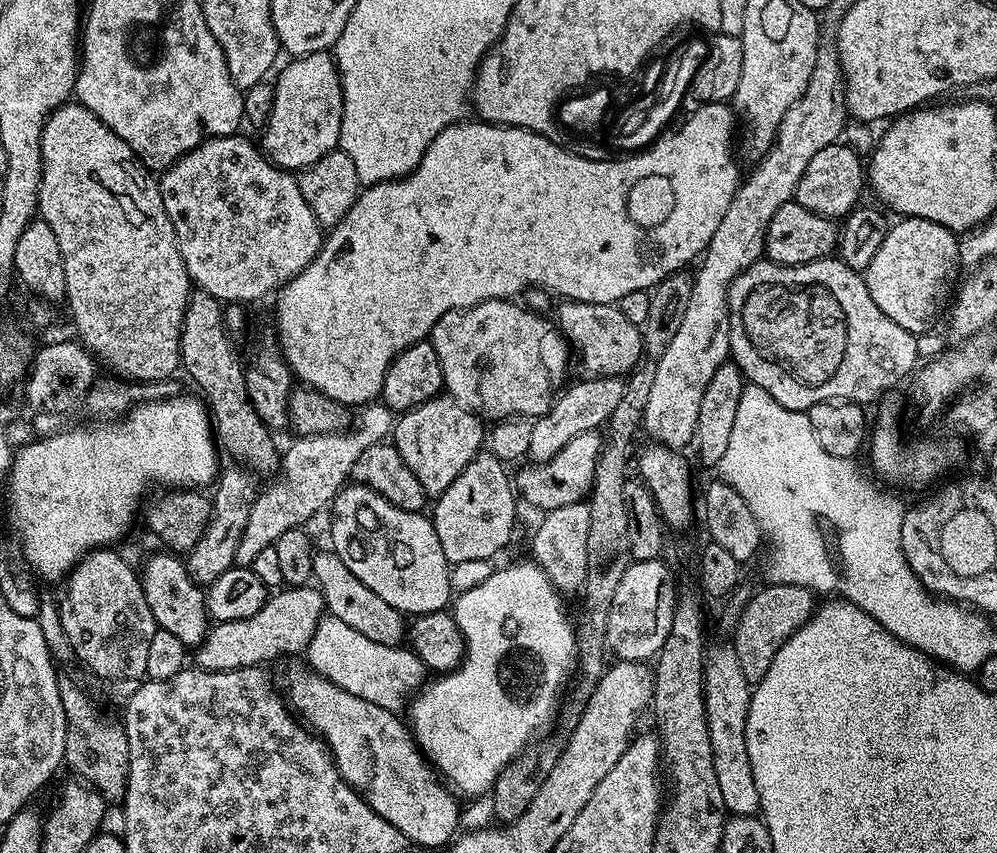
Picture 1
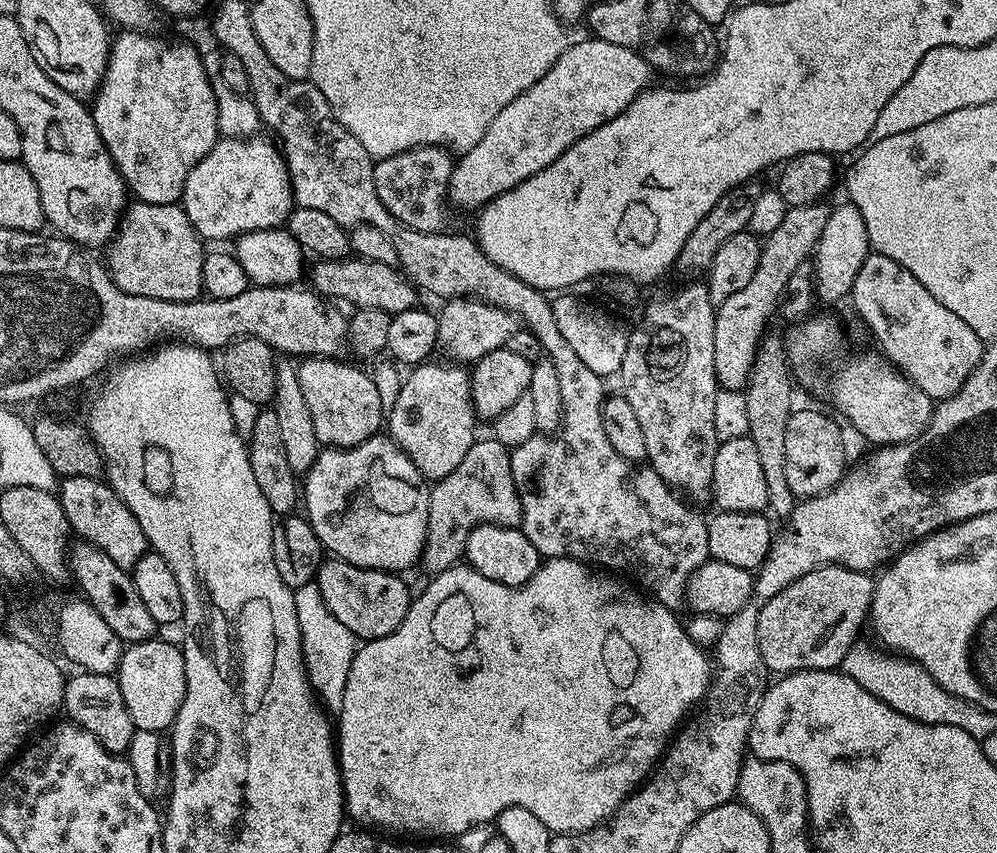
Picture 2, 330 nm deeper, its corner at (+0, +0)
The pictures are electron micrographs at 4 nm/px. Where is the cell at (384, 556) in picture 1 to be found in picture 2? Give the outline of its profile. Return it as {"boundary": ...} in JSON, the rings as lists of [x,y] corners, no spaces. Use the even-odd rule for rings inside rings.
{"boundary":[[[377,434],[366,442],[362,442],[353,448],[329,448],[325,447],[318,454],[318,458],[302,476],[302,508],[306,513],[306,519],[312,523],[314,534],[318,534],[320,543],[335,559],[345,560],[359,568],[377,568],[383,572],[395,572],[397,574],[407,573],[407,568],[417,567],[418,561],[424,554],[424,543],[428,533],[428,494],[430,488],[426,483],[424,475],[410,462],[410,458],[399,448],[387,434]]]}

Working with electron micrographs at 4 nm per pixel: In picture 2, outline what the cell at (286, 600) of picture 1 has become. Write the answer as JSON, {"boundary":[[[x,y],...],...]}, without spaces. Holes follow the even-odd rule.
{"boundary":[[[153,638],[127,645],[120,654],[120,667],[114,675],[122,686],[122,699],[136,730],[164,734],[171,729],[182,698],[186,698],[186,662],[184,653],[168,640]]]}

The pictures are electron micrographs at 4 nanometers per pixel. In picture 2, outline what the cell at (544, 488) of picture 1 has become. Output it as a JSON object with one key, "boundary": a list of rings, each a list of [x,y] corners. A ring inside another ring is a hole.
{"boundary":[[[491,438],[477,439],[466,450],[466,458],[458,462],[458,470],[435,481],[428,494],[428,533],[424,543],[422,568],[428,574],[455,568],[464,556],[466,538],[470,530],[480,524],[501,524],[507,528],[520,528],[522,502],[514,486],[510,470],[510,450],[502,442]]]}

